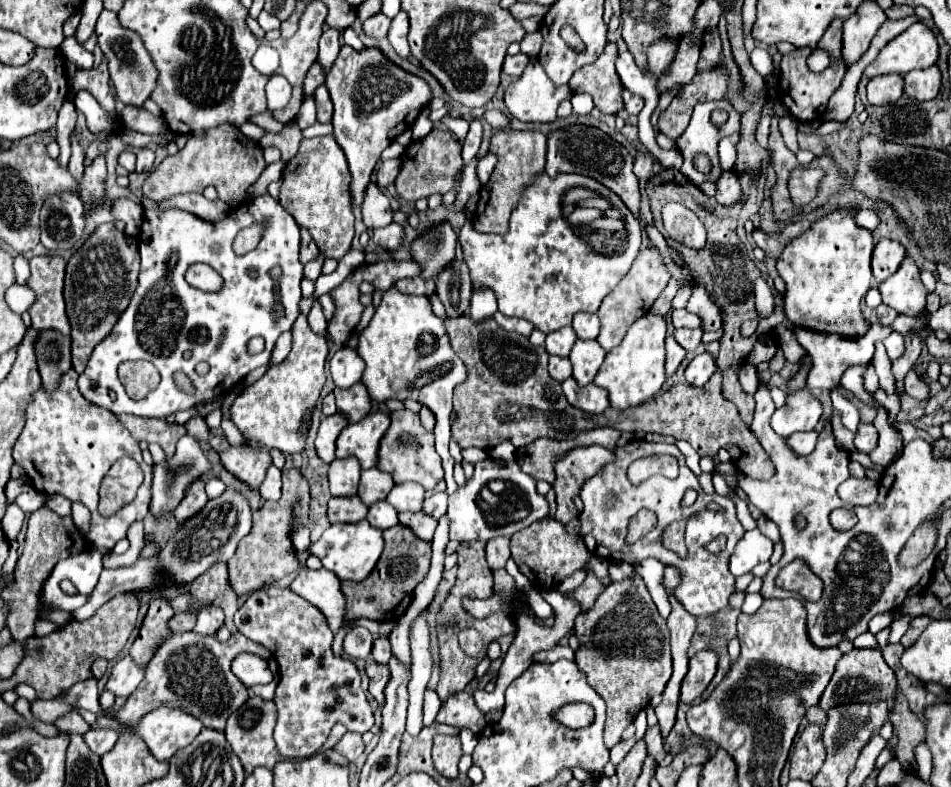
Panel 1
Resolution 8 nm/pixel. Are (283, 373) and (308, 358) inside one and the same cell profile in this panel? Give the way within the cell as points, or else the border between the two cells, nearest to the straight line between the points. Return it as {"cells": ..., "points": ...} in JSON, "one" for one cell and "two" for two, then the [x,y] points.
{"cells":"one","points":[[295,365]]}

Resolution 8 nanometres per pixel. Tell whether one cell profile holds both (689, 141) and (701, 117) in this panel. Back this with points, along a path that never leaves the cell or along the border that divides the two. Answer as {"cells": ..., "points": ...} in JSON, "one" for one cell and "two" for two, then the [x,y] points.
{"cells":"one","points":[[695,129]]}

